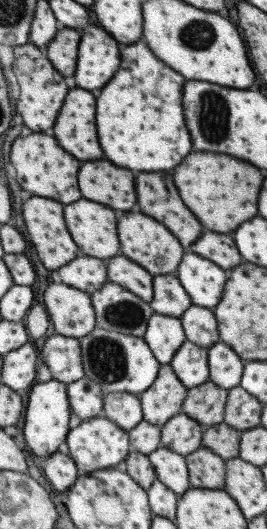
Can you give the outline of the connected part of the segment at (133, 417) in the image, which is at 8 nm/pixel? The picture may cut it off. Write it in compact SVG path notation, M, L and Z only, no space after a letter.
M122 392L103 393L101 415L122 430L129 431L142 421L139 397Z

